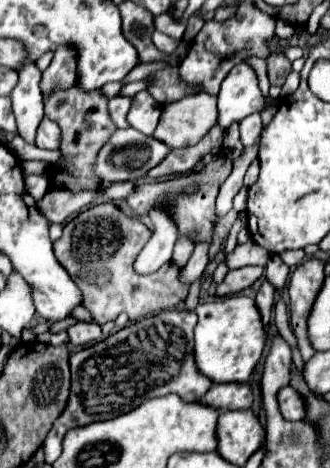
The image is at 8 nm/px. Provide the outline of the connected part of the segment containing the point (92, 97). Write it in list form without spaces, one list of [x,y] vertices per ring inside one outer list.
[[[70,88],[66,92],[54,92],[50,98],[44,102],[44,114],[54,120],[62,128],[62,154],[68,158],[64,164],[52,166],[54,170],[48,172],[50,182],[54,184],[52,188],[70,188],[70,190],[80,190],[80,188],[96,188],[100,186],[100,180],[92,172],[92,164],[96,158],[96,152],[102,148],[102,144],[112,136],[116,126],[112,124],[106,108],[108,100],[100,96],[98,90],[92,92],[82,92],[80,88]]]

